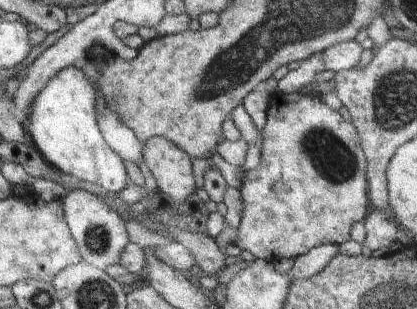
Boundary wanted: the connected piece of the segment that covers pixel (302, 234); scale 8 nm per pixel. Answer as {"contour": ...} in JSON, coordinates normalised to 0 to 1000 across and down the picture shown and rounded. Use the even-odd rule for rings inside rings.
{"contour":[[[662,294],[640,317],[638,392],[624,430],[624,518],[614,544],[580,560],[571,612],[583,673],[561,793],[597,812],[614,838],[652,851],[679,832],[707,838],[755,796],[818,793],[837,777],[842,725],[871,715],[885,650],[878,515],[851,408],[789,353],[751,298],[686,304]]]}

